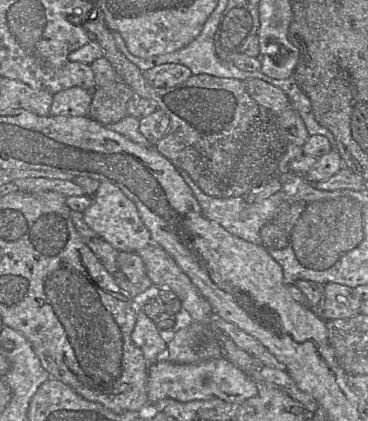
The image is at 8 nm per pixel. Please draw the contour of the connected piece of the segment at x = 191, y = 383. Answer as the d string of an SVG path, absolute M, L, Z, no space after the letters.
M225 357L192 364L172 363L161 358L148 367L147 397L149 404L156 404L168 398L180 402L219 398L227 403L238 405L256 396L257 393L256 383Z

